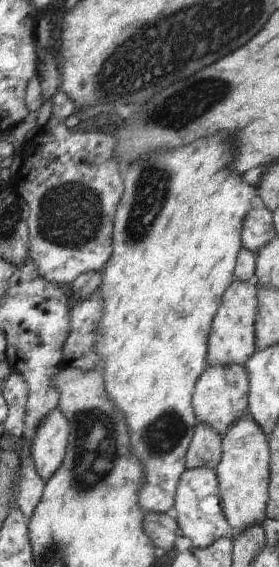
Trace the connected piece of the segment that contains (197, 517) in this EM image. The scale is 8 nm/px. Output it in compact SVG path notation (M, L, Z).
M187 469L180 480L176 494L176 505L173 508L174 517L182 530L183 537L189 537L194 547L209 548L220 538L233 536L234 532L224 511L223 498L220 493L220 482L215 469Z

